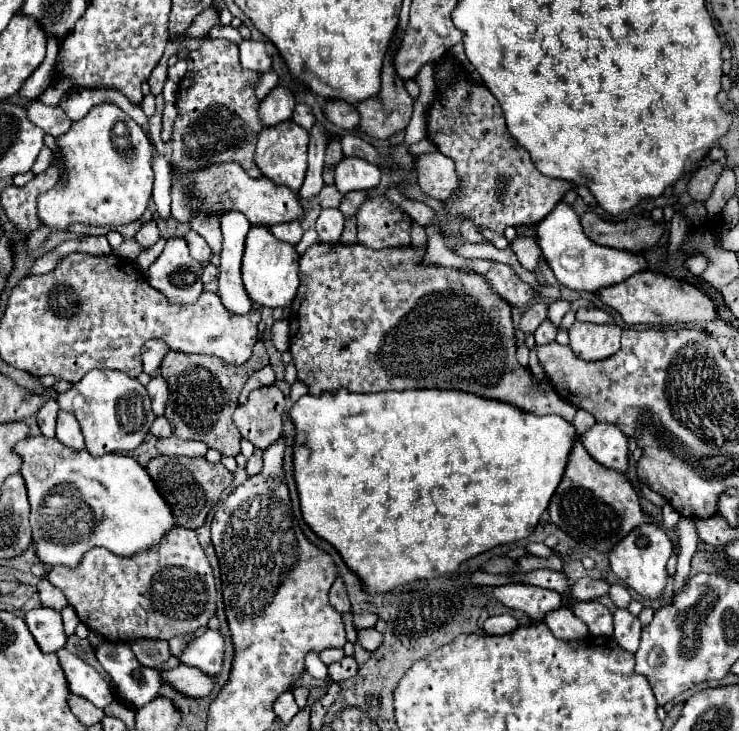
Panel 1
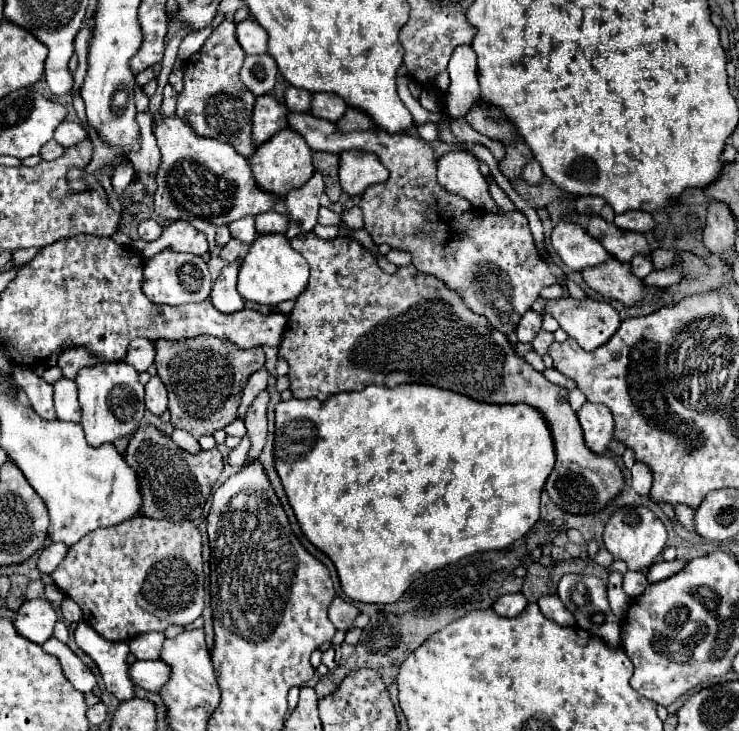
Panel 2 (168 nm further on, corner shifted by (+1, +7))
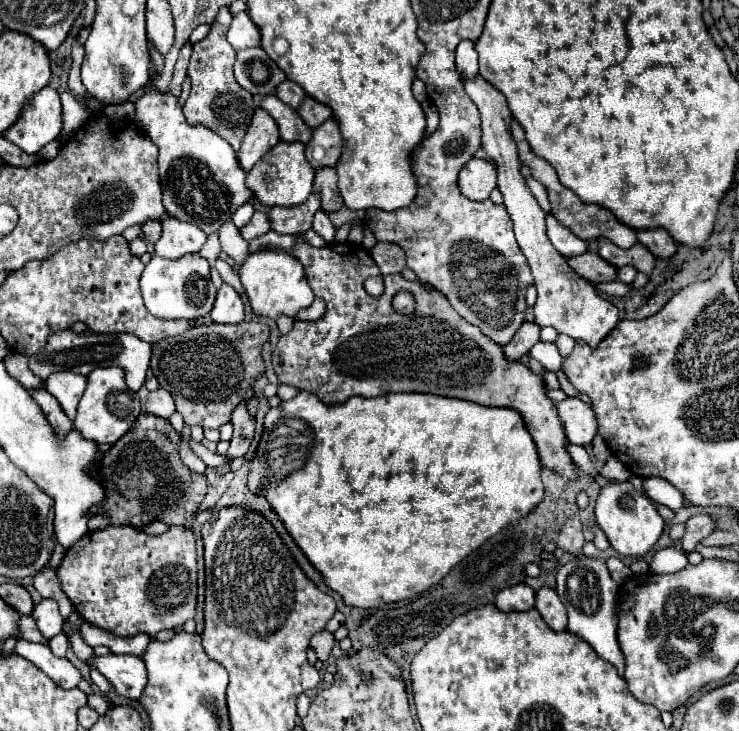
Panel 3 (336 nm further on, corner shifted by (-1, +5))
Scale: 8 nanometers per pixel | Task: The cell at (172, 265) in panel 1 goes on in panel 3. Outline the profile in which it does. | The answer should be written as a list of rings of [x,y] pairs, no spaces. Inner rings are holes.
[[[188,253],[180,259],[152,257],[140,279],[146,309],[160,319],[198,319],[210,313],[216,297],[216,287],[210,281],[210,265],[198,253]]]

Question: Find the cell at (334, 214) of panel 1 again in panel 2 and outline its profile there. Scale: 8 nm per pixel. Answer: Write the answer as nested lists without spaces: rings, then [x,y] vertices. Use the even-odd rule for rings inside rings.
[[[320,207],[318,223],[320,223],[320,225],[338,225],[338,223],[340,223],[340,215],[338,215],[338,213],[334,213],[332,209]]]

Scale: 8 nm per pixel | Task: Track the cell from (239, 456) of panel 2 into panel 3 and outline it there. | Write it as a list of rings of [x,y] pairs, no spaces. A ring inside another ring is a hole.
[[[190,441],[192,449],[196,449],[196,453],[202,455],[202,461],[208,465],[208,467],[222,467],[222,465],[230,465],[230,459],[226,455],[212,455],[202,443],[196,443],[196,441]]]

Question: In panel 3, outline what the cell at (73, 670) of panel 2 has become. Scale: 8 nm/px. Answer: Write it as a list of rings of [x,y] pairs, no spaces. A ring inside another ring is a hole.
[[[18,639],[14,651],[24,659],[36,663],[36,667],[40,667],[62,689],[74,689],[82,681],[80,671],[66,657],[56,657],[48,645]]]

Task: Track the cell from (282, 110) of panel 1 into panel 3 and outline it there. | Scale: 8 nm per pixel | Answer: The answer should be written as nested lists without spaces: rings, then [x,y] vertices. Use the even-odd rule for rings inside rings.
[[[256,109],[252,123],[248,127],[248,133],[242,141],[242,147],[238,151],[238,161],[240,165],[248,171],[254,167],[254,163],[268,153],[276,143],[280,141],[280,133],[278,133],[278,125],[276,121],[270,119],[270,115],[264,109]]]

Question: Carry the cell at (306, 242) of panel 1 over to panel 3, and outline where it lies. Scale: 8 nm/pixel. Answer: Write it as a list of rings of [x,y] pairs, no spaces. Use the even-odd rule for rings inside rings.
[[[312,193],[302,205],[272,207],[268,211],[268,219],[276,233],[298,235],[298,233],[306,233],[312,227],[312,219],[318,209],[320,209],[320,195]]]

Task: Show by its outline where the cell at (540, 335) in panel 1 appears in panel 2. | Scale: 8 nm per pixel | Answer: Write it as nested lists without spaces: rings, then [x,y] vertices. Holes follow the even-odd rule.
[[[540,331],[540,333],[534,337],[534,341],[532,341],[532,349],[542,357],[542,355],[548,353],[548,347],[550,347],[552,341],[554,341],[554,335],[552,335],[552,333]]]

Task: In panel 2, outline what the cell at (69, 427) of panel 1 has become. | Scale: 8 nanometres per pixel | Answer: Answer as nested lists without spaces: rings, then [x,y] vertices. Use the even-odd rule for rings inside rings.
[[[60,377],[54,385],[54,405],[60,421],[80,421],[80,405],[78,405],[78,389],[72,379]]]

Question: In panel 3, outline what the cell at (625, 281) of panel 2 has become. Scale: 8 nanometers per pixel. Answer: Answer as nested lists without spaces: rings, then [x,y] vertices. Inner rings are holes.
[[[584,253],[578,255],[576,259],[568,259],[570,267],[584,279],[588,279],[590,283],[598,285],[598,283],[612,283],[618,279],[618,271],[616,267],[612,267],[610,263],[606,263],[604,259],[600,259],[598,253]]]

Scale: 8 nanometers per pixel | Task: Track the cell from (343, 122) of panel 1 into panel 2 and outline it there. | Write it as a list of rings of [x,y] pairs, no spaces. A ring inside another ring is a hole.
[[[316,93],[312,95],[312,105],[310,105],[310,113],[318,119],[326,119],[336,123],[346,111],[346,103],[336,97],[334,93]]]

